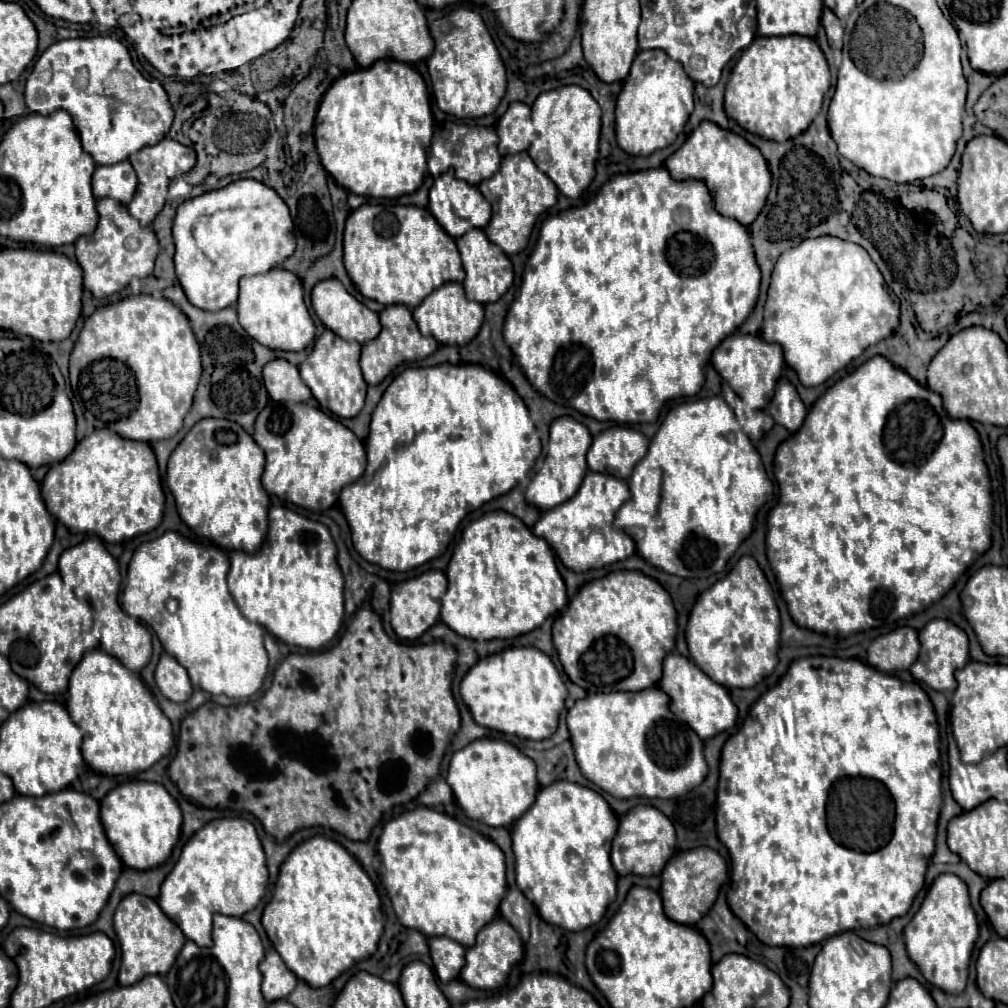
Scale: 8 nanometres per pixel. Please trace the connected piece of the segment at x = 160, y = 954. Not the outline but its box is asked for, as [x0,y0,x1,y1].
[115,894,185,986]

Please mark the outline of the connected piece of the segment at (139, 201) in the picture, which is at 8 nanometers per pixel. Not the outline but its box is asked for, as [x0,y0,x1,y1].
[129,186,167,224]

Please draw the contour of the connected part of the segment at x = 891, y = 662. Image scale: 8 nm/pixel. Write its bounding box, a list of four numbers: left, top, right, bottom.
[867,626,919,672]

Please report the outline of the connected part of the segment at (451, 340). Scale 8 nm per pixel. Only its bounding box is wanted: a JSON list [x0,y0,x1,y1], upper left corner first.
[413,282,483,346]

